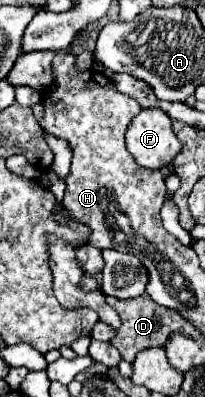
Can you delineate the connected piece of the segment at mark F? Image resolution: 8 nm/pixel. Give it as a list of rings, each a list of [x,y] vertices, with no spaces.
[[[142,109],[126,131],[126,147],[138,165],[162,169],[174,161],[182,143],[172,131],[172,119],[158,109]]]

